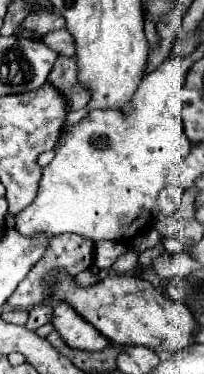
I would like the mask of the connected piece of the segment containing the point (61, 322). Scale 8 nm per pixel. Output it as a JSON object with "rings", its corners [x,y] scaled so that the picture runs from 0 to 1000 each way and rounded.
{"rings":[[[294,807],[265,818],[255,866],[343,930],[510,936],[520,925],[539,925],[529,904],[510,904],[441,861],[422,861],[373,829],[353,829],[343,813]]]}

